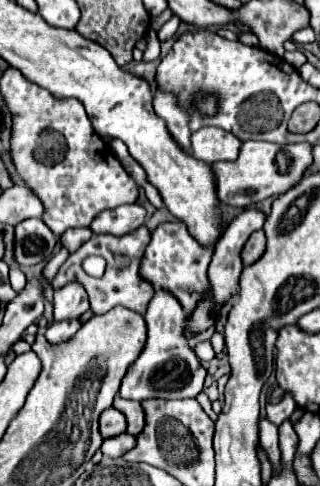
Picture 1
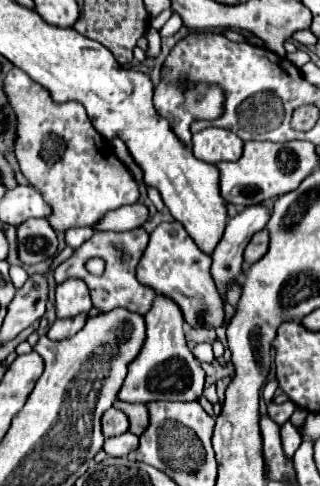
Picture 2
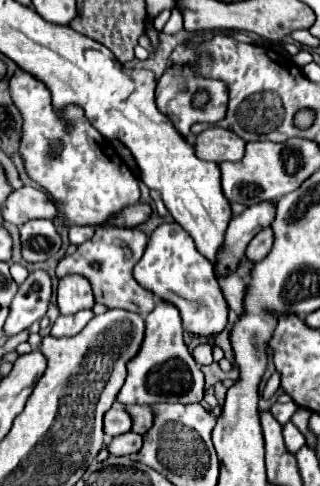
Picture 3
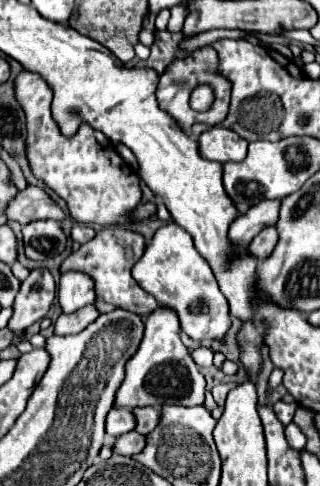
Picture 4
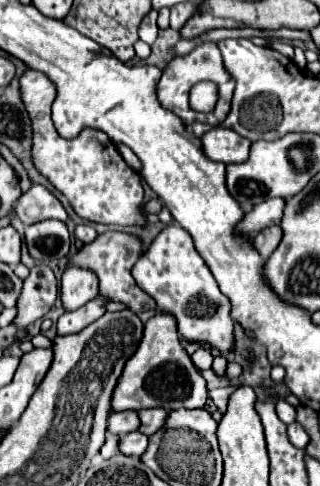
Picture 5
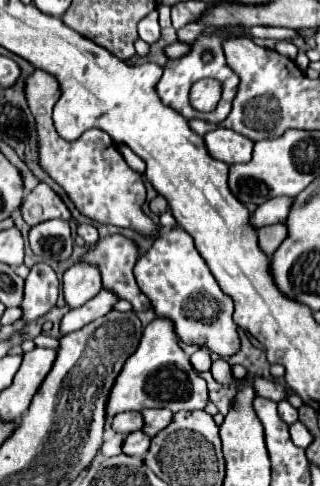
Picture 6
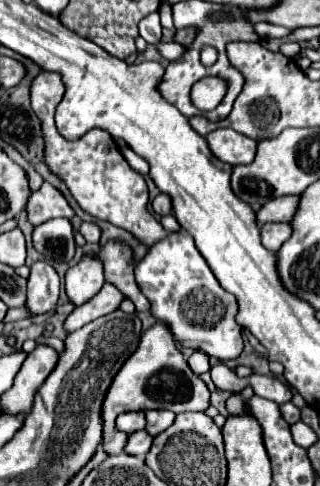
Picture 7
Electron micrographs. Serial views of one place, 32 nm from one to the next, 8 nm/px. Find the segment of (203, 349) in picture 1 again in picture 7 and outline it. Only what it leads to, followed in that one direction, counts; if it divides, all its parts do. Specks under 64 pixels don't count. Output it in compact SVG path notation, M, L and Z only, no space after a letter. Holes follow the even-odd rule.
M194 352L190 358L188 358L188 364L192 366L192 370L196 374L204 374L210 370L210 358L204 356L204 352Z

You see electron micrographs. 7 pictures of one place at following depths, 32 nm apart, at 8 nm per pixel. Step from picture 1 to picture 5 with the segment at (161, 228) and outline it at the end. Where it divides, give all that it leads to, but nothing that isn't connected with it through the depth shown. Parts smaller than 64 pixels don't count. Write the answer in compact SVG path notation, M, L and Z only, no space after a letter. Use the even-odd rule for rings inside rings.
M164 226L132 268L132 276L136 284L156 300L160 312L176 316L178 332L184 338L192 342L208 342L220 350L230 348L234 326L230 318L230 300L220 292L212 272L208 272L208 264L204 264L192 244L192 238L182 226Z

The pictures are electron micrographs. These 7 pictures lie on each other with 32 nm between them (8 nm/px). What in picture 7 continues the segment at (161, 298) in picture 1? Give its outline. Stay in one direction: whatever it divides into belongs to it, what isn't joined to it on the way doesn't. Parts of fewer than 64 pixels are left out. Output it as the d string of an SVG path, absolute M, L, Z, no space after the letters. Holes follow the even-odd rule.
M156 322L142 334L136 352L124 362L124 368L120 368L116 380L112 382L112 388L108 390L102 408L104 434L114 432L114 420L122 412L166 408L178 414L186 410L206 410L208 404L210 404L210 392L204 380L200 380L200 376L190 370L186 356L176 346L176 340L172 340L168 328Z

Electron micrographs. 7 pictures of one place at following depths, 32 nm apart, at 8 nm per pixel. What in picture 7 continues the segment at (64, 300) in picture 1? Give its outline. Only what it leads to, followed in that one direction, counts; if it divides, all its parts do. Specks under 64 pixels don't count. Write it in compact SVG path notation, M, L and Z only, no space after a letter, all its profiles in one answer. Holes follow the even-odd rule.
M92 254L84 256L76 266L72 266L66 272L64 284L66 284L66 296L74 306L88 302L92 296L100 292L104 284L100 260L96 260Z

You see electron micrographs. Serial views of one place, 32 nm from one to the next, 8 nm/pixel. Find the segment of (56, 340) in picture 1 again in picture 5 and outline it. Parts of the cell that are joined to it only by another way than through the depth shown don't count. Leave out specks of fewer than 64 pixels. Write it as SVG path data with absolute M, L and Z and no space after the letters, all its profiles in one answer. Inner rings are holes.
M96 296L92 302L88 302L86 306L74 310L74 312L66 312L58 318L58 334L74 334L84 330L88 324L92 324L94 320L98 320L104 314L104 304L108 300L104 296Z

